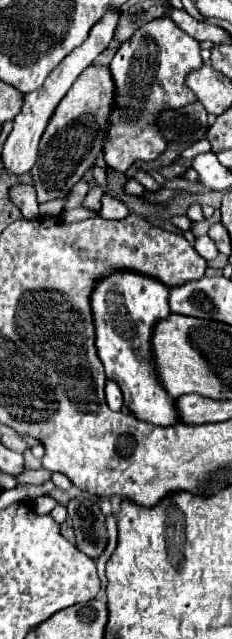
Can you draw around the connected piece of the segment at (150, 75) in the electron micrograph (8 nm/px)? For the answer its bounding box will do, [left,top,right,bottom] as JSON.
[104,16,200,172]

